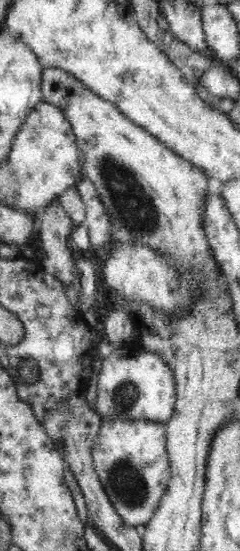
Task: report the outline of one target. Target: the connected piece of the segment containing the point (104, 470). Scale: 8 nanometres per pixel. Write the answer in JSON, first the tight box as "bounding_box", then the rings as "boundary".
{"bounding_box":[92,417,172,529],"boundary":[[[107,417],[92,446],[92,457],[115,511],[125,524],[142,529],[153,518],[172,475],[165,423]]]}

